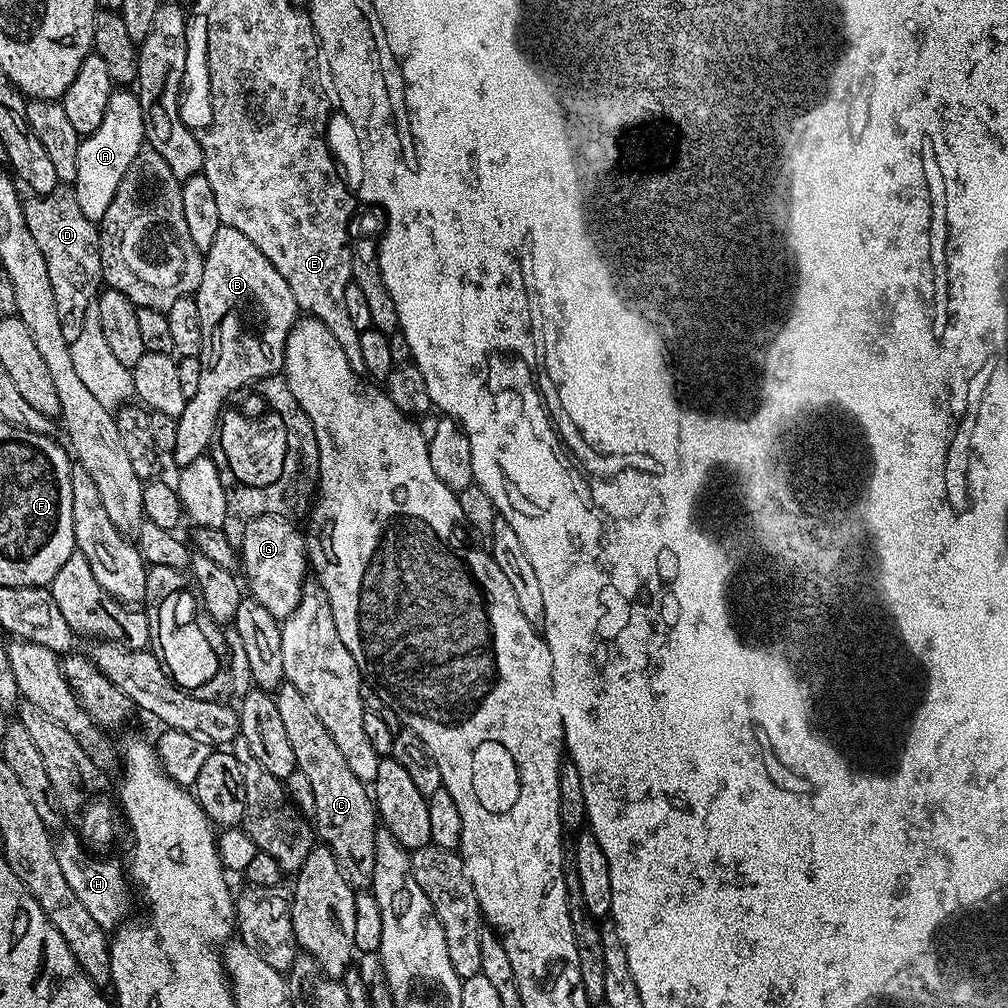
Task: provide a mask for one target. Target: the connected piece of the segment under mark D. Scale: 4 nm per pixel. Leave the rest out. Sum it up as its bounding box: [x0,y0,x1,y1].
[24,186,102,344]

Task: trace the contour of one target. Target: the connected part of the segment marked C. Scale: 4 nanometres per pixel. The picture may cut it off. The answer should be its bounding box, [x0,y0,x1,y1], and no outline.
[274,682,378,890]

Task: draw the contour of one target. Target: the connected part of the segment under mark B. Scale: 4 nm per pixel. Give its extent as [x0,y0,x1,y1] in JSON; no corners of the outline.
[170,224,298,469]

